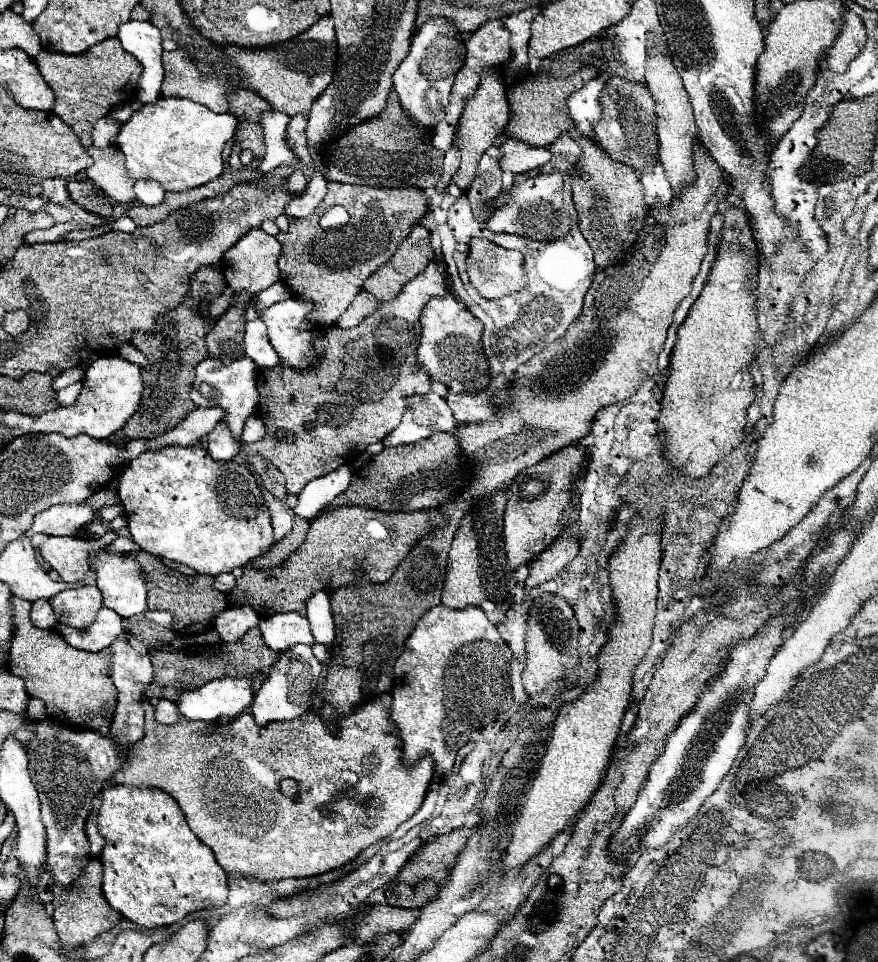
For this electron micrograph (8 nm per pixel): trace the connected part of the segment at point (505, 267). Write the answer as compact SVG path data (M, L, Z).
M473 238L471 250L467 256L467 274L475 290L487 300L499 300L513 292L521 292L527 288L525 270L523 270L523 254L517 250L503 250L497 244L485 238Z

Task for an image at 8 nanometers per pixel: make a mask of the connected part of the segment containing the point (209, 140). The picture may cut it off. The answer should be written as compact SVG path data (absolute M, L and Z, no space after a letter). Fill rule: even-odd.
M159 98L157 104L133 112L117 136L117 146L127 158L129 176L157 180L165 190L179 192L221 176L223 148L235 134L235 120L231 114L215 114L187 98Z

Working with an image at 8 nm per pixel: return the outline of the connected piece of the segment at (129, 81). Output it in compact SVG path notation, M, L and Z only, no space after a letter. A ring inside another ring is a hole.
M109 38L101 44L95 44L83 54L53 54L41 50L37 56L37 66L45 82L55 92L53 112L79 136L85 148L91 146L91 132L99 118L107 116L117 104L129 104L137 96L137 80L141 76L141 64L135 56L121 48L119 38Z

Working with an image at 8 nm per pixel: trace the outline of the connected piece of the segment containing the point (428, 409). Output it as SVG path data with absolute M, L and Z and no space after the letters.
M429 390L427 394L413 394L407 398L407 410L401 424L389 436L385 436L383 444L411 444L425 440L437 432L453 432L457 426L459 424L445 398Z

